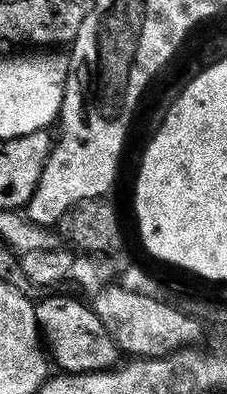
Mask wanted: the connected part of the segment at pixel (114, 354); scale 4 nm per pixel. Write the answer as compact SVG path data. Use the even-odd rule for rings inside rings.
M47 296L35 302L34 316L50 358L62 373L84 374L112 369L120 351L90 305L69 296Z

